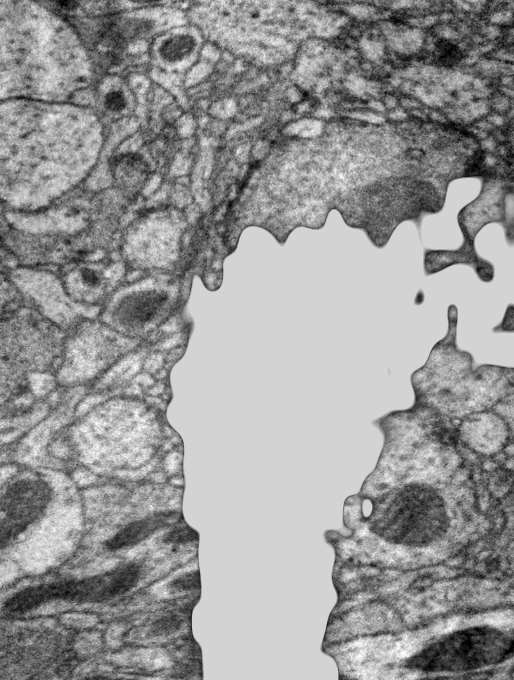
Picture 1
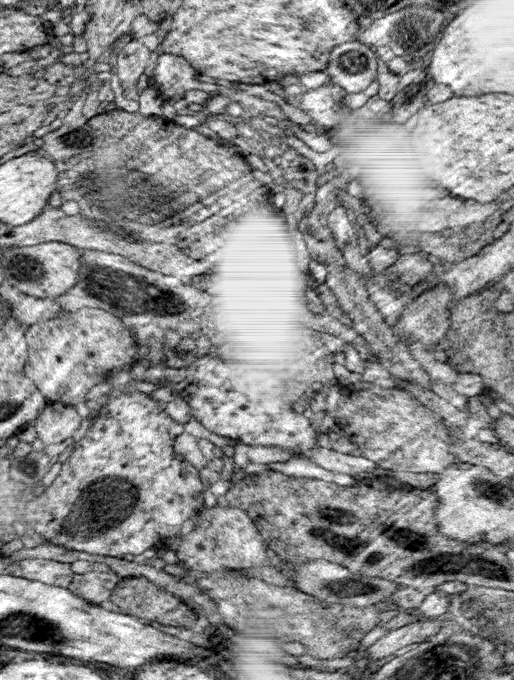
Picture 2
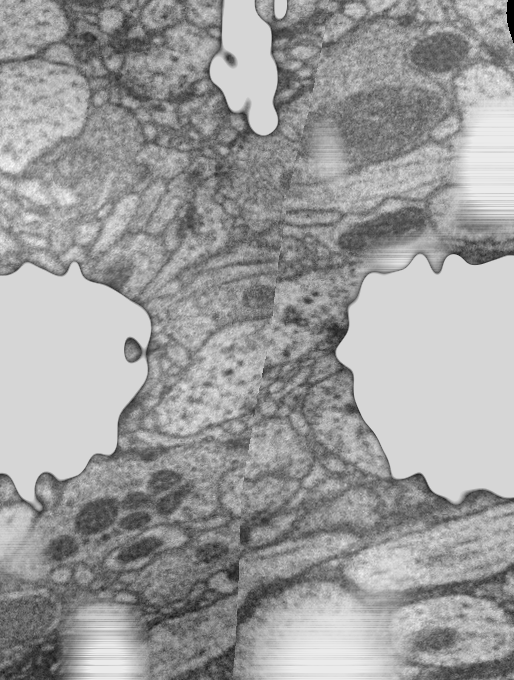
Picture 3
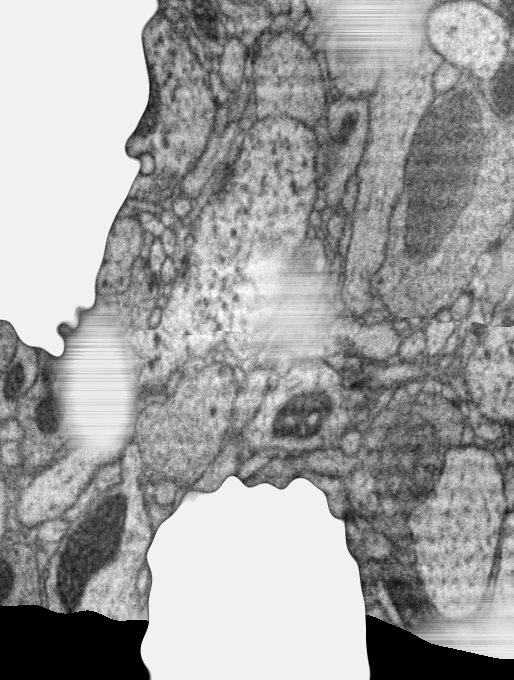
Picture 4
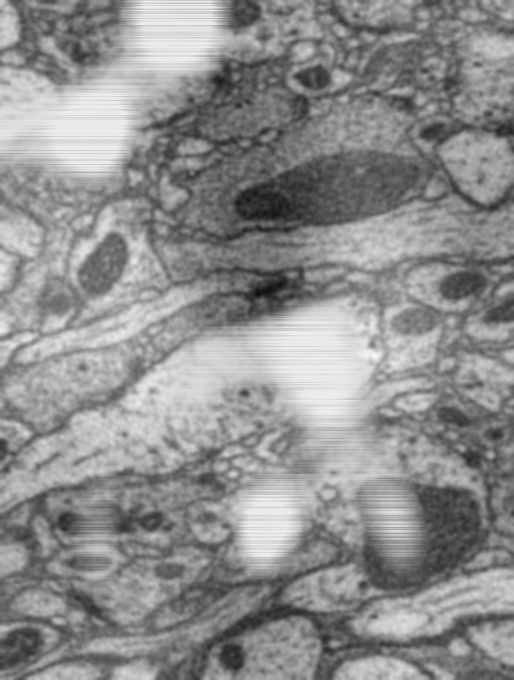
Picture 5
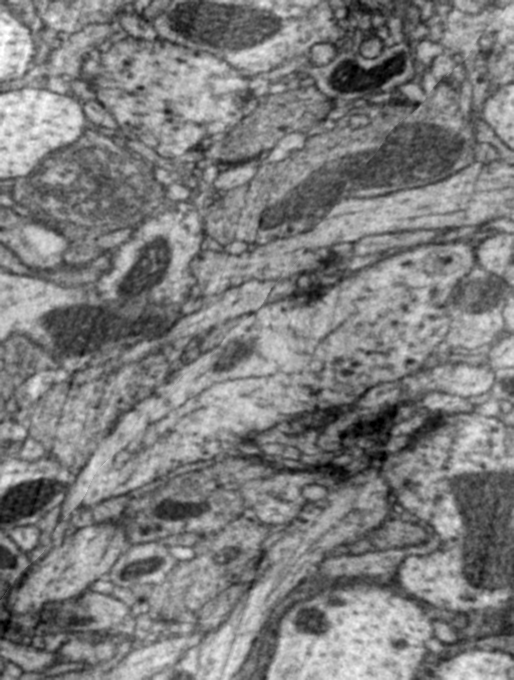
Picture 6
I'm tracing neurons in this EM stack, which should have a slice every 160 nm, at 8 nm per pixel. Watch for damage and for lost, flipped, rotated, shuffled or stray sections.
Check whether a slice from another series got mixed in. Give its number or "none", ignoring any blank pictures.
none

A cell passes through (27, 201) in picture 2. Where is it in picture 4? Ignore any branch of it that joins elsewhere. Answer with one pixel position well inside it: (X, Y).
(464, 32)

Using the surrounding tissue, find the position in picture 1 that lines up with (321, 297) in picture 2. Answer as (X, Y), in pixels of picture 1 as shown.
(172, 298)

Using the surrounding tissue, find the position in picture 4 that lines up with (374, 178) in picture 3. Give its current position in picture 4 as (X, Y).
(383, 158)

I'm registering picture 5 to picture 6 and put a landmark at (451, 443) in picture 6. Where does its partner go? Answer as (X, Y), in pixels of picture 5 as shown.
(382, 451)

